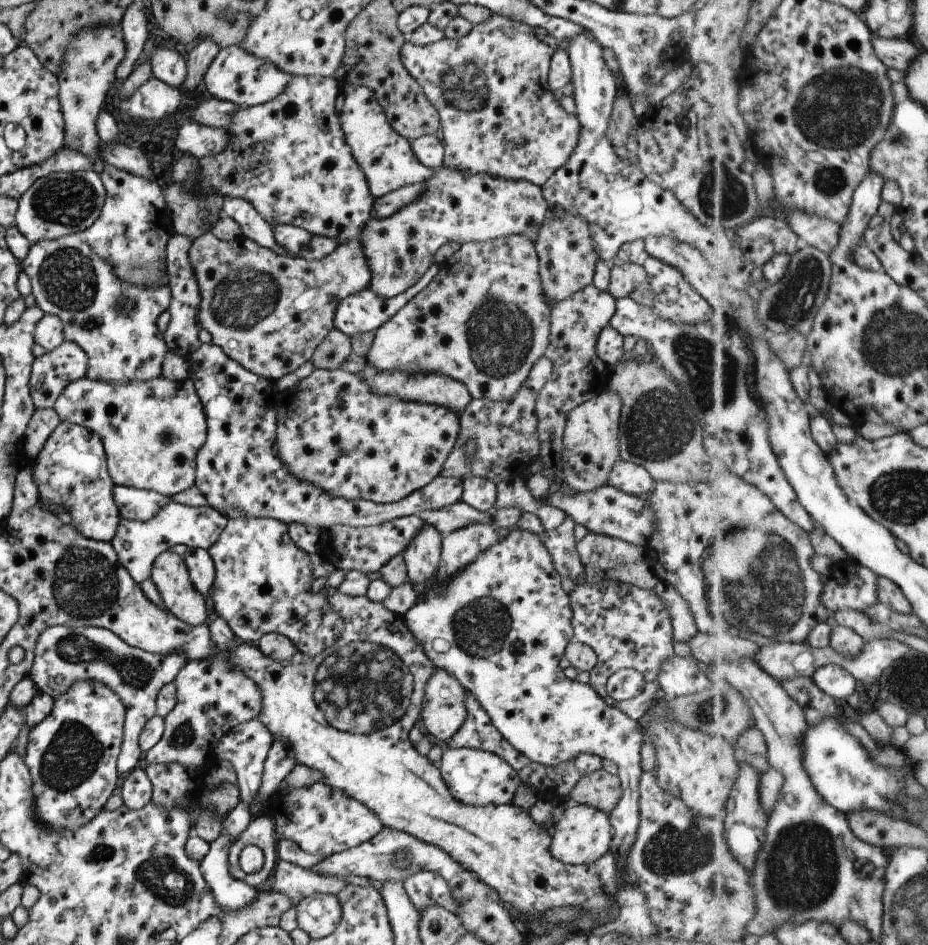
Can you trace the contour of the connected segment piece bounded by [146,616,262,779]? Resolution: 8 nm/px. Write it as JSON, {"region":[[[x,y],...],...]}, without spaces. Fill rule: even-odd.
{"region":[[[212,616],[208,623],[218,654],[214,658],[190,660],[176,676],[176,705],[164,717],[164,735],[160,742],[146,752],[146,762],[150,764],[180,764],[188,770],[196,770],[194,779],[199,776],[205,758],[215,752],[220,740],[238,724],[256,719],[262,710],[260,686],[248,678],[242,670],[228,666],[228,654],[235,639],[228,624],[219,617]]]}

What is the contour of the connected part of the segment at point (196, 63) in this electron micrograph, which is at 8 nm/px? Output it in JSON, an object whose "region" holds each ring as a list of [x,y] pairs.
{"region":[[[202,40],[196,44],[193,50],[188,53],[187,57],[187,76],[183,83],[184,94],[191,94],[198,88],[198,85],[204,79],[204,74],[210,66],[210,62],[216,58],[220,52],[218,44],[212,40]]]}

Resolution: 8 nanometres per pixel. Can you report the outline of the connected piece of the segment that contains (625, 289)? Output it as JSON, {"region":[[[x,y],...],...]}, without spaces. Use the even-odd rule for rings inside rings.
{"region":[[[614,262],[611,264],[608,291],[614,299],[629,296],[640,284],[646,283],[646,270],[642,265],[632,262]]]}

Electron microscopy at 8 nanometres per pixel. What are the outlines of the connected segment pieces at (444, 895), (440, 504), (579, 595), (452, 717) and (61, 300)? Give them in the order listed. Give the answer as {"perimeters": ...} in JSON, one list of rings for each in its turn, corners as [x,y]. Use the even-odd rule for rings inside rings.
{"perimeters":[[[[420,870],[416,873],[411,872],[402,882],[410,902],[418,913],[424,908],[438,904],[454,915],[458,914],[460,906],[452,896],[452,888],[440,874]]],[[[200,344],[188,356],[191,369],[191,380],[196,393],[202,402],[207,421],[206,442],[196,454],[195,486],[206,496],[208,507],[222,514],[227,520],[236,519],[242,515],[248,518],[274,518],[283,524],[300,524],[306,528],[328,529],[336,525],[362,528],[380,525],[386,522],[415,515],[426,510],[436,510],[450,506],[462,499],[462,479],[439,475],[421,490],[412,492],[403,500],[390,504],[378,504],[368,500],[346,500],[330,498],[320,486],[302,482],[294,478],[288,468],[282,464],[278,450],[276,450],[276,414],[272,395],[276,388],[273,382],[256,376],[245,370],[238,362],[228,358],[222,350],[214,344]]],[[[584,578],[579,579],[574,584],[574,590],[568,592],[568,600],[573,614],[574,639],[590,646],[596,656],[596,665],[589,673],[590,686],[608,706],[618,708],[639,722],[661,693],[658,683],[660,667],[674,655],[673,626],[664,603],[653,590],[640,589],[608,578],[594,584],[586,582]],[[623,668],[633,668],[641,673],[646,687],[636,698],[618,702],[608,696],[606,684],[612,674]]],[[[434,668],[434,675],[424,686],[420,714],[429,734],[448,741],[466,721],[466,688],[448,669]]],[[[71,233],[63,238],[42,240],[31,244],[28,255],[22,261],[23,273],[30,278],[32,295],[36,305],[44,314],[58,316],[62,322],[64,341],[78,344],[88,358],[88,371],[85,376],[91,380],[104,382],[145,382],[162,375],[162,362],[169,351],[163,334],[155,325],[160,314],[170,307],[171,292],[168,281],[158,286],[128,286],[116,274],[110,262],[101,259],[90,249],[80,233]],[[134,302],[134,310],[124,314],[120,304]]]]}

